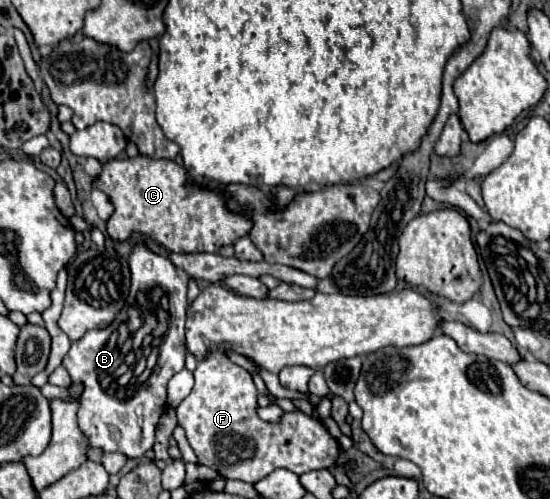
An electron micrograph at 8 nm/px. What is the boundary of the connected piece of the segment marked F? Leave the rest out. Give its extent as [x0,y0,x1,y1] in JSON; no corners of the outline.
[176,352,342,483]

